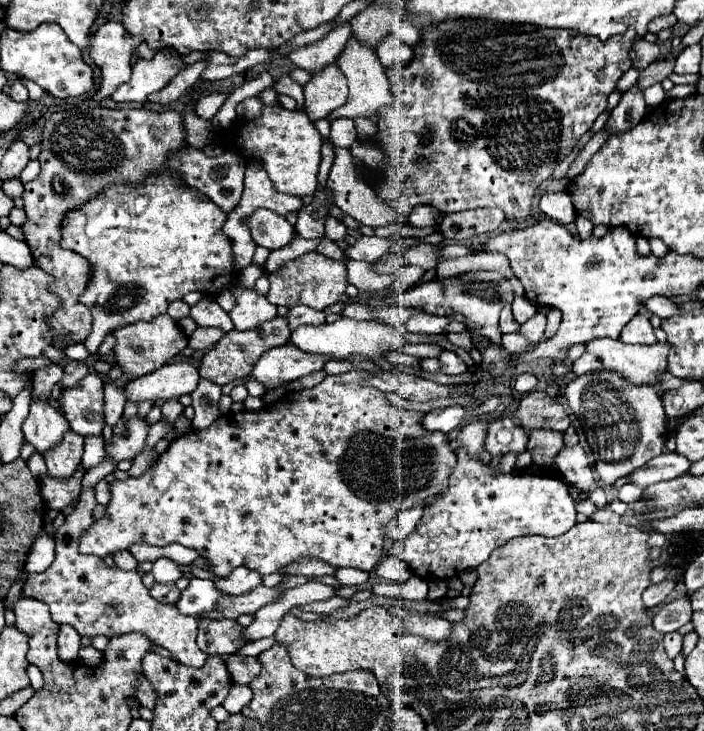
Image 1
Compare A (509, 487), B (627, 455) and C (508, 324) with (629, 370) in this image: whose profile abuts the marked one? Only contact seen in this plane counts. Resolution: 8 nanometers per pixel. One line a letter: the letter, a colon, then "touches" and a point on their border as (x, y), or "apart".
A: apart
B: touches (622, 379)
C: apart

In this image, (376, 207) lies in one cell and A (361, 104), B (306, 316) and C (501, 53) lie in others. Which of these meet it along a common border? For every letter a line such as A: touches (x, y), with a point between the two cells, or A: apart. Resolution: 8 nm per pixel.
A: apart
B: apart
C: touches (386, 202)

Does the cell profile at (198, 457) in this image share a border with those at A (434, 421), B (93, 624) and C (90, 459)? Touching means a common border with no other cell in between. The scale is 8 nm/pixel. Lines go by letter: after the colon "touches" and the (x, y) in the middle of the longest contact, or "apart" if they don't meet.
A: touches (431, 430)
B: touches (80, 540)
C: apart

